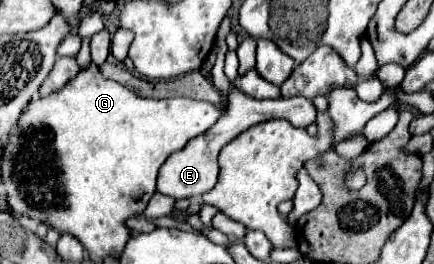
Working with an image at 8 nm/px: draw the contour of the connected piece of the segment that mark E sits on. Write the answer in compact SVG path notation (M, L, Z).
M231 82L227 116L223 116L223 120L217 120L215 126L211 126L209 132L191 140L191 144L187 144L187 148L183 148L183 152L175 152L175 156L171 156L171 160L167 160L167 164L163 164L163 168L159 170L157 190L161 194L173 196L177 200L179 198L201 196L215 186L217 174L219 174L217 156L219 156L221 148L227 142L231 142L235 136L239 136L241 132L245 132L251 126L257 126L257 124L261 124L265 120L273 120L273 118L283 118L283 120L289 120L293 126L307 128L309 124L315 122L315 114L317 114L317 110L315 110L313 102L303 98L303 96L277 98L277 100L251 100L249 96L243 96L243 94L235 92L235 84Z

